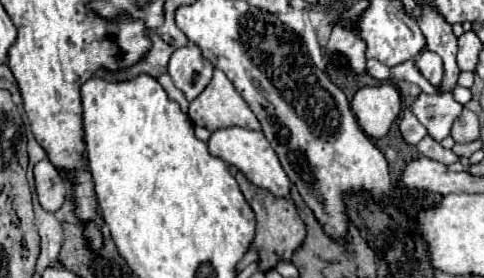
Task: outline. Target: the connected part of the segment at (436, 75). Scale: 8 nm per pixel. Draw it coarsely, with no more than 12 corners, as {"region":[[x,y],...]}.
{"region":[[424,49],[416,67],[432,85],[442,81],[442,59]]}

